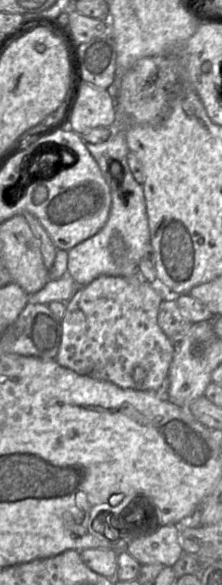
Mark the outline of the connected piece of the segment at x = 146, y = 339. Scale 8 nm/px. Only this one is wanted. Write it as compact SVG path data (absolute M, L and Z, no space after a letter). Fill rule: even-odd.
M140 274L132 276L99 276L76 290L66 302L61 320L61 342L54 360L67 369L95 380L107 381L123 389L160 391L167 386L169 367L174 354L174 343L164 334L157 322L159 306L165 297L159 284L151 284ZM136 366L146 370L143 382L132 379Z

